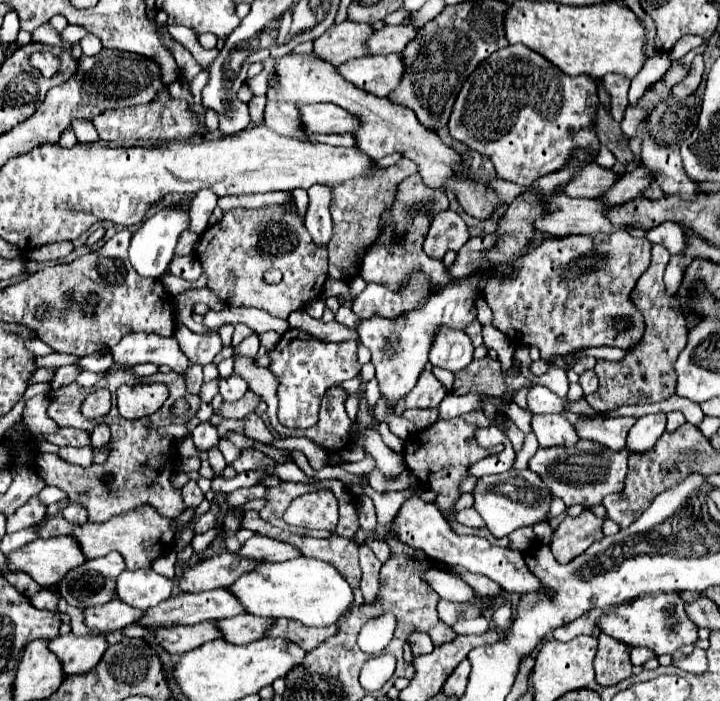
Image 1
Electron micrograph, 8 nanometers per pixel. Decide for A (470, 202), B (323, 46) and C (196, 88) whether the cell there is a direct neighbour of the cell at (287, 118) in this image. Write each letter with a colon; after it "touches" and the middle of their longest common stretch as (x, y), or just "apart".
A: touches (284, 101)
B: apart
C: apart

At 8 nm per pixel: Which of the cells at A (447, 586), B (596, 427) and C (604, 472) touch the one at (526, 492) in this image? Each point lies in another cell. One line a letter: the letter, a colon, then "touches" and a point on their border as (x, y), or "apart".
A: apart
B: apart
C: touches (543, 481)

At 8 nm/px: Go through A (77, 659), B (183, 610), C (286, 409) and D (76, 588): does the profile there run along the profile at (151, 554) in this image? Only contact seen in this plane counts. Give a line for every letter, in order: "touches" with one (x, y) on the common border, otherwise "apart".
A: apart
B: apart
C: apart
D: touches (108, 553)

